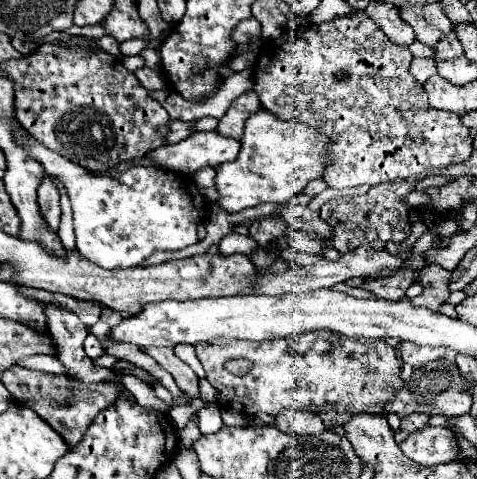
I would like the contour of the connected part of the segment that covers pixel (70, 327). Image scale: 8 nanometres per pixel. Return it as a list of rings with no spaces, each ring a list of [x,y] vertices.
[[[47,304],[45,314],[49,318],[49,334],[55,344],[55,356],[61,360],[67,378],[77,382],[101,382],[111,378],[111,370],[99,368],[83,350],[87,328],[77,314],[67,312],[57,304]]]

